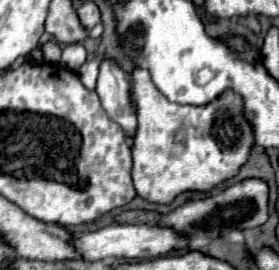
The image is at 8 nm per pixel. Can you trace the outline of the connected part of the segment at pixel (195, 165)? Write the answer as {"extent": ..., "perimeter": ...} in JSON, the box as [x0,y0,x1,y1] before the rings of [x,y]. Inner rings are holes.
{"extent":[129,68,255,204],"perimeter":[[[133,68],[129,74],[129,82],[131,82],[131,102],[137,114],[137,128],[133,136],[133,148],[131,148],[133,154],[131,172],[133,172],[135,190],[141,198],[153,204],[171,204],[183,192],[211,192],[215,186],[239,174],[239,170],[249,160],[251,150],[255,148],[255,130],[253,124],[243,114],[245,100],[237,92],[225,90],[205,106],[189,106],[189,104],[169,102],[155,88],[151,74],[145,68]],[[179,130],[187,132],[185,142],[175,140]]]}

